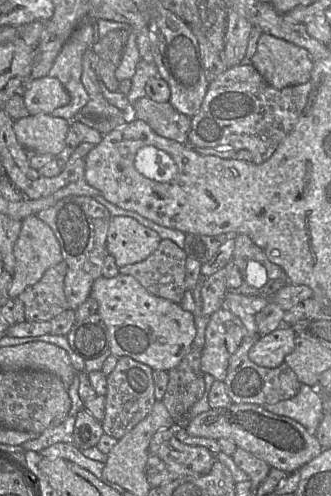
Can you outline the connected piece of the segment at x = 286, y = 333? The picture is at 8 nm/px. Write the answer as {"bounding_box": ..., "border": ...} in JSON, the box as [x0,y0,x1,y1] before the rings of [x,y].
{"bounding_box":[248,325,296,368],"border":[[[281,325],[265,336],[260,336],[250,348],[248,356],[261,367],[276,368],[295,348],[296,334],[291,326]]]}

